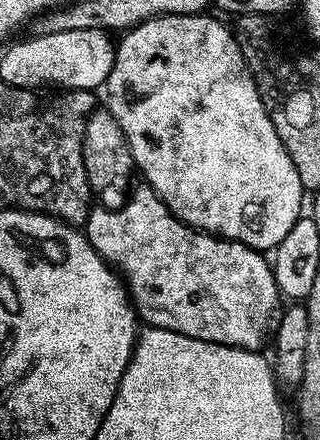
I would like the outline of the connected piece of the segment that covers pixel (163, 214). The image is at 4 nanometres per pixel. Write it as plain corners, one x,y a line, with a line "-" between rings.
143,182
140,185
140,188
139,185
132,187
127,201
120,208
92,207
85,221
87,241
121,277
136,317
144,325
173,330
189,338
230,348
262,349
266,340
268,343
281,312
281,293
268,257
266,260
262,251
238,244
236,240
224,240
210,232
188,228
172,216
150,184

